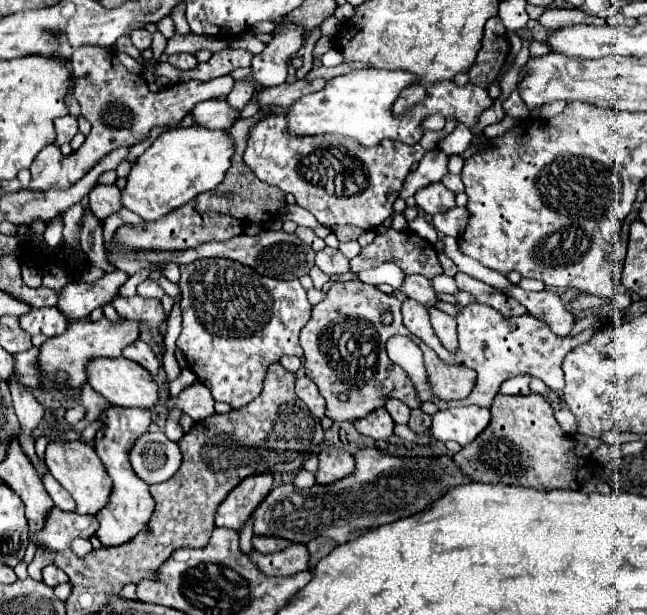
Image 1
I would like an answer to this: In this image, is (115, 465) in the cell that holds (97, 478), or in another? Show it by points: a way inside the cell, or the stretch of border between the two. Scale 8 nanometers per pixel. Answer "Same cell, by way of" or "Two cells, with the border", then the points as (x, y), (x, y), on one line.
Two cells, with the border (94, 448), (108, 476), (110, 476), (110, 480), (112, 480), (112, 491), (109, 500), (95, 516)

